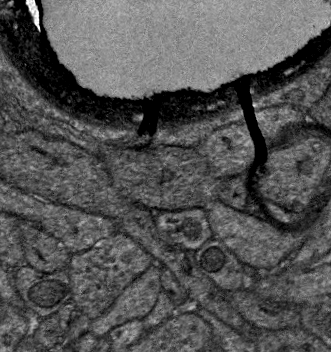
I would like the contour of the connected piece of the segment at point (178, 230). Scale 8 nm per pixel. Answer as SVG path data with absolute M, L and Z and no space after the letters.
M205 208L157 212L154 220L162 240L183 250L195 252L213 238Z

